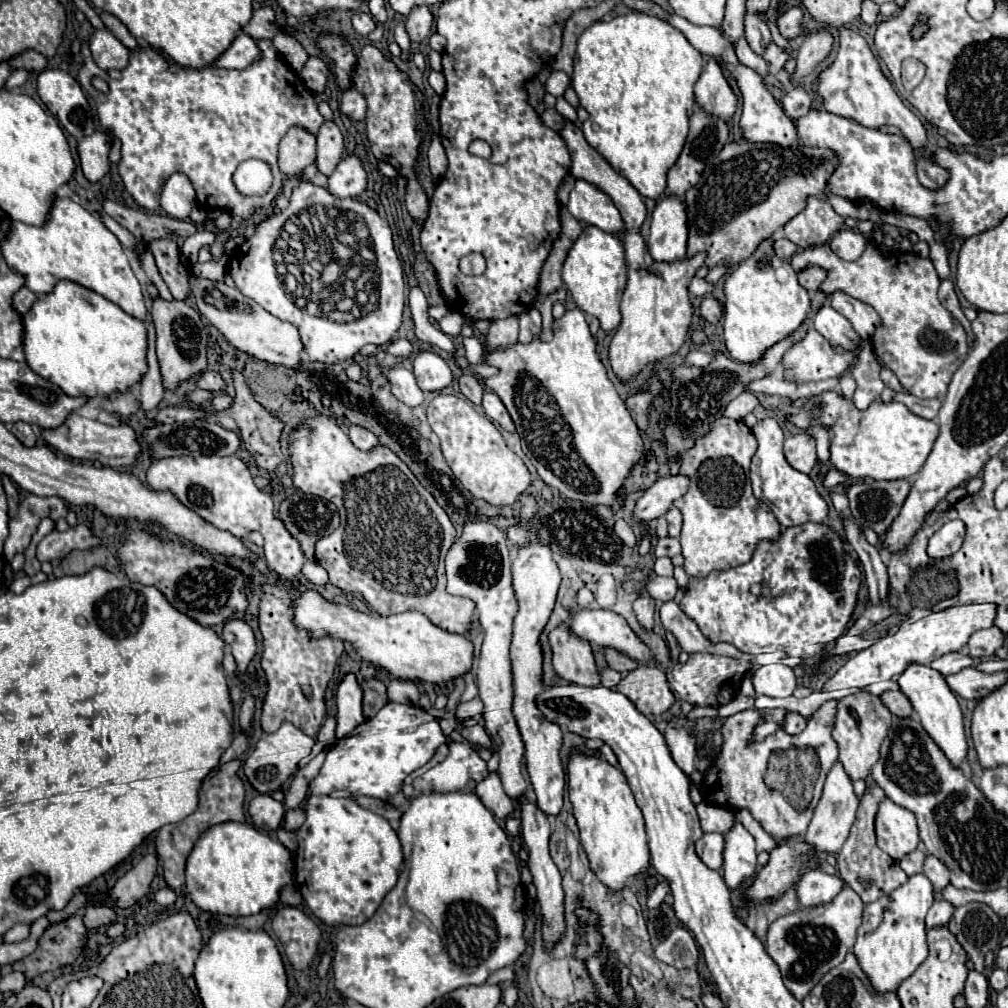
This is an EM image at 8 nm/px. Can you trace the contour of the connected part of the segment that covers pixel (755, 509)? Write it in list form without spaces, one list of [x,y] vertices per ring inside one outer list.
[[[717,419],[709,425],[709,433],[695,439],[695,445],[683,455],[681,473],[691,477],[689,491],[679,497],[673,505],[683,513],[683,529],[681,529],[681,547],[685,557],[685,571],[691,577],[707,577],[711,571],[725,571],[749,561],[757,549],[759,541],[777,541],[781,535],[781,525],[773,517],[767,503],[759,501],[751,493],[751,479],[749,479],[749,463],[757,451],[757,441],[751,429],[743,421],[733,419]]]

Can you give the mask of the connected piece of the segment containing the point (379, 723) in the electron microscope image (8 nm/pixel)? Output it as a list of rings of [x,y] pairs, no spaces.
[[[387,703],[375,717],[365,719],[349,737],[335,741],[335,745],[327,751],[325,765],[321,767],[319,775],[311,781],[309,791],[311,791],[311,795],[329,795],[331,791],[345,789],[345,791],[351,791],[357,795],[367,795],[367,797],[387,801],[397,791],[401,791],[403,781],[409,773],[423,767],[435,755],[435,751],[441,743],[445,743],[445,737],[443,737],[441,727],[433,715],[429,715],[427,711],[423,711],[417,705]]]

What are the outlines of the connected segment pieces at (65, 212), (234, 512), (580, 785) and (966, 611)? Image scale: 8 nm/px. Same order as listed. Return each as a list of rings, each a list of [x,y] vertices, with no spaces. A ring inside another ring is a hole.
[[[57,197],[43,227],[15,221],[9,237],[1,243],[1,249],[7,265],[15,273],[21,273],[25,277],[25,287],[39,297],[51,293],[57,281],[73,281],[103,295],[137,319],[147,317],[145,295],[119,239],[99,217],[91,215],[71,199]]]
[[[239,457],[159,459],[149,467],[147,483],[155,491],[171,491],[187,509],[235,537],[247,537],[251,531],[261,531],[265,537],[267,565],[287,581],[297,581],[301,577],[301,567],[305,563],[301,543],[285,529],[283,521],[275,515],[273,499],[255,487],[249,467]]]
[[[571,751],[569,765],[569,799],[573,803],[573,813],[581,831],[581,843],[589,857],[591,869],[609,885],[619,891],[629,875],[647,873],[649,849],[645,837],[645,819],[633,797],[625,773],[613,767],[601,757],[585,755],[581,751]]]
[[[975,603],[975,605],[959,605],[959,607],[949,607],[937,613],[931,613],[915,623],[901,623],[899,631],[895,635],[887,635],[879,639],[875,645],[869,649],[859,651],[855,657],[851,657],[827,683],[825,691],[833,689],[845,689],[845,687],[857,687],[863,689],[871,683],[891,679],[893,675],[901,675],[907,667],[909,661],[917,661],[923,665],[929,665],[937,657],[951,653],[951,651],[961,651],[969,637],[979,631],[979,629],[989,629],[993,627],[997,615],[997,605],[995,603]]]

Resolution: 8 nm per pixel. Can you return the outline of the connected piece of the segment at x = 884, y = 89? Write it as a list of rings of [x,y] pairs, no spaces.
[[[841,29],[839,35],[839,51],[835,63],[821,73],[821,85],[819,85],[819,95],[823,97],[823,107],[829,113],[853,119],[865,127],[881,127],[881,125],[895,125],[901,129],[903,137],[911,143],[913,151],[923,151],[927,149],[927,131],[919,117],[903,105],[899,95],[895,93],[893,85],[889,79],[881,73],[879,63],[875,55],[871,53],[867,41],[851,31],[851,29]]]

